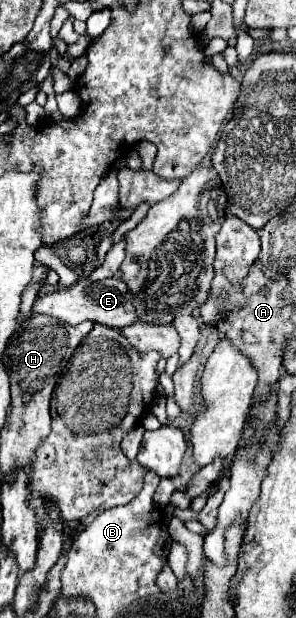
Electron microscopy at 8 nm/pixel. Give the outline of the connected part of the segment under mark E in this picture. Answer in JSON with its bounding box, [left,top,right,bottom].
[31,279,137,329]

